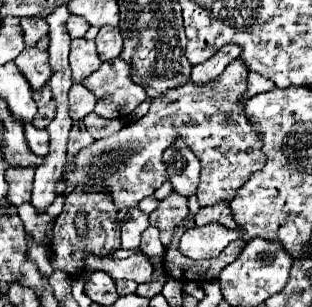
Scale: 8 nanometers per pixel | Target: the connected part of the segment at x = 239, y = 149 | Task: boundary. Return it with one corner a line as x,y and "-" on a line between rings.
232,60
226,70
208,84
194,84
188,80
184,86
168,90
168,94
158,94
158,98
150,100
150,110
144,118
82,148
74,158
74,170
66,172
62,178
74,188
106,186
118,208
132,208
142,198
152,196
168,180
162,154
180,138
190,146
202,166
196,191
200,207
230,202
238,188
266,164
262,138
250,126
244,104
240,104
240,98
246,92
248,72
250,70
246,70
242,60

